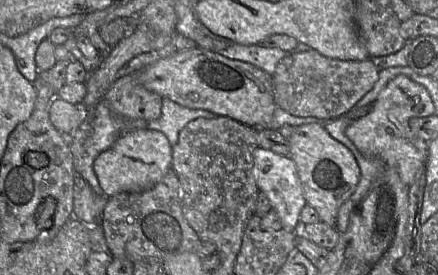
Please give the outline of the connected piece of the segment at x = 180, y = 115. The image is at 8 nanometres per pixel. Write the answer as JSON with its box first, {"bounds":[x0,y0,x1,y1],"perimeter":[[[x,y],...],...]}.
{"bounds":[146,98,217,146],"perimeter":[[[163,98],[161,116],[157,120],[146,122],[146,128],[162,132],[171,146],[174,146],[177,144],[180,131],[199,117],[213,119],[217,115],[207,110],[189,109],[168,98]]]}

